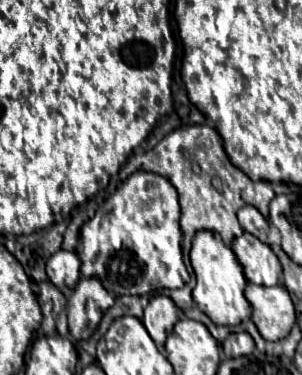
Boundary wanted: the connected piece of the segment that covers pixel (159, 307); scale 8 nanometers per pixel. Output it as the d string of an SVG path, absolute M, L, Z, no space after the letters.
M154 295L144 307L142 323L160 351L164 351L164 341L172 331L172 327L176 325L176 321L178 321L178 307L166 295Z

